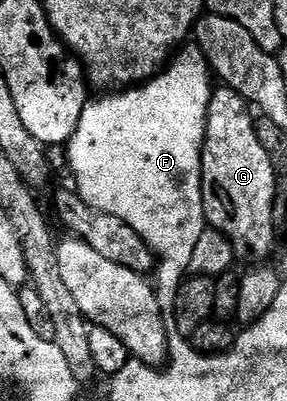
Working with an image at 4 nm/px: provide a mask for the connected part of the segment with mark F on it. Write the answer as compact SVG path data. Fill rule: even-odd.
M196 45L189 46L178 50L172 56L168 66L158 71L152 79L146 79L140 85L133 85L128 89L118 90L116 93L106 94L109 95L106 99L97 99L94 103L93 100L86 102L83 113L79 117L79 125L67 144L69 167L73 170L73 179L77 182L75 190L81 196L81 200L87 205L91 205L97 211L119 217L119 221L127 221L127 225L131 225L131 229L135 229L135 233L139 233L139 237L143 237L143 241L147 241L147 245L155 253L157 258L155 263L155 276L157 275L157 283L155 279L155 295L162 308L165 309L173 307L177 291L181 288L181 284L186 278L191 265L191 253L195 253L195 245L199 242L199 237L203 237L203 233L207 229L205 210L203 209L203 193L201 192L201 146L205 144L205 122L209 112L209 98L213 96L215 87L214 84L209 84L211 72L204 53Z

